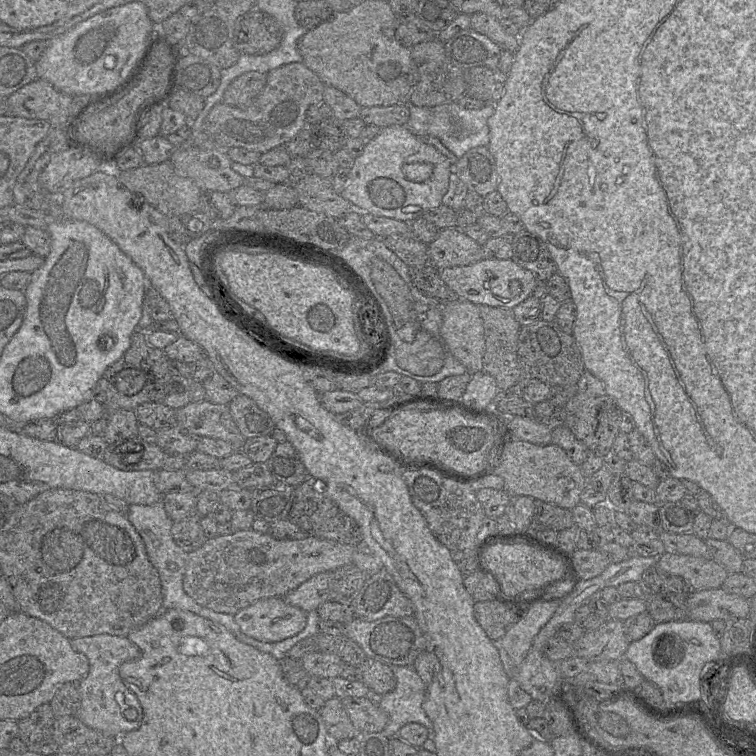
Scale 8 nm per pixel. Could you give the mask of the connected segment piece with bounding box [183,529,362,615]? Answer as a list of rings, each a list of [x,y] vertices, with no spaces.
[[[253,529],[237,530],[232,535],[218,535],[207,539],[200,548],[188,554],[183,589],[199,605],[215,612],[235,615],[241,609],[260,599],[284,597],[319,573],[332,572],[340,567],[352,564],[354,553],[359,548],[362,548],[362,546],[341,544],[315,536],[306,536],[297,540],[278,540],[269,533],[259,533]]]

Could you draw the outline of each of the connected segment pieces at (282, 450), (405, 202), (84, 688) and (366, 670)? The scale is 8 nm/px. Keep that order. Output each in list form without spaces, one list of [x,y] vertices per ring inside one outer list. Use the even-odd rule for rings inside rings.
[[[278,443],[266,466],[273,477],[274,486],[297,487],[310,475],[291,443]]]
[[[392,125],[381,128],[380,133],[367,145],[362,154],[354,159],[350,169],[348,184],[341,195],[348,200],[353,209],[362,213],[372,213],[378,216],[393,218],[396,220],[412,223],[423,216],[426,211],[442,205],[442,199],[449,188],[449,178],[453,171],[453,164],[425,139],[414,135],[406,125]],[[409,162],[429,162],[432,164],[432,175],[423,182],[414,182],[406,178],[402,167]]]
[[[110,634],[72,639],[71,645],[76,651],[83,653],[89,661],[89,673],[85,679],[79,682],[80,706],[76,716],[86,726],[115,738],[120,738],[124,734],[138,729],[143,720],[143,708],[137,696],[128,690],[123,683],[119,675],[119,666],[123,662],[138,659],[141,656],[139,647],[131,642],[127,636]]]
[[[365,658],[360,665],[353,667],[360,669],[361,682],[377,696],[383,696],[396,687],[396,677],[391,668],[378,660]]]

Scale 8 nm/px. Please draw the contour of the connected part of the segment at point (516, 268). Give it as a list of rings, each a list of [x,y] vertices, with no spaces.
[[[483,258],[465,266],[438,269],[441,279],[458,298],[477,305],[488,305],[513,309],[530,296],[537,279],[531,271],[521,267],[512,259]]]

